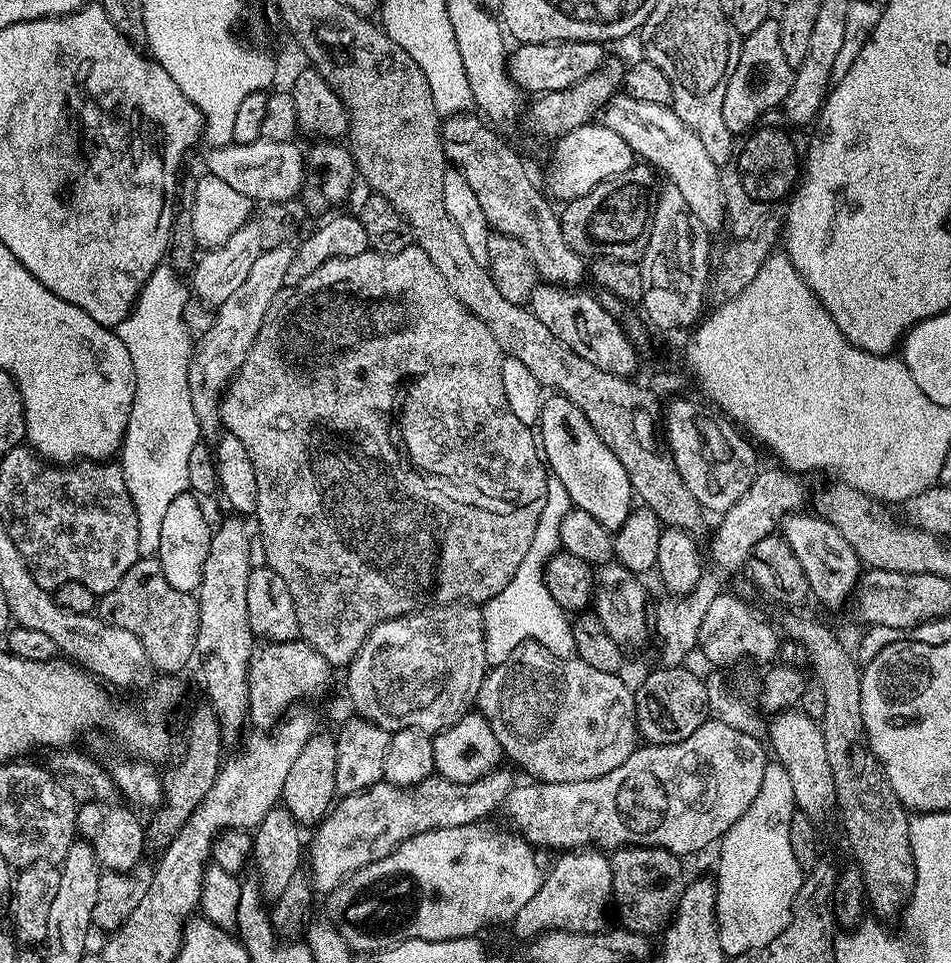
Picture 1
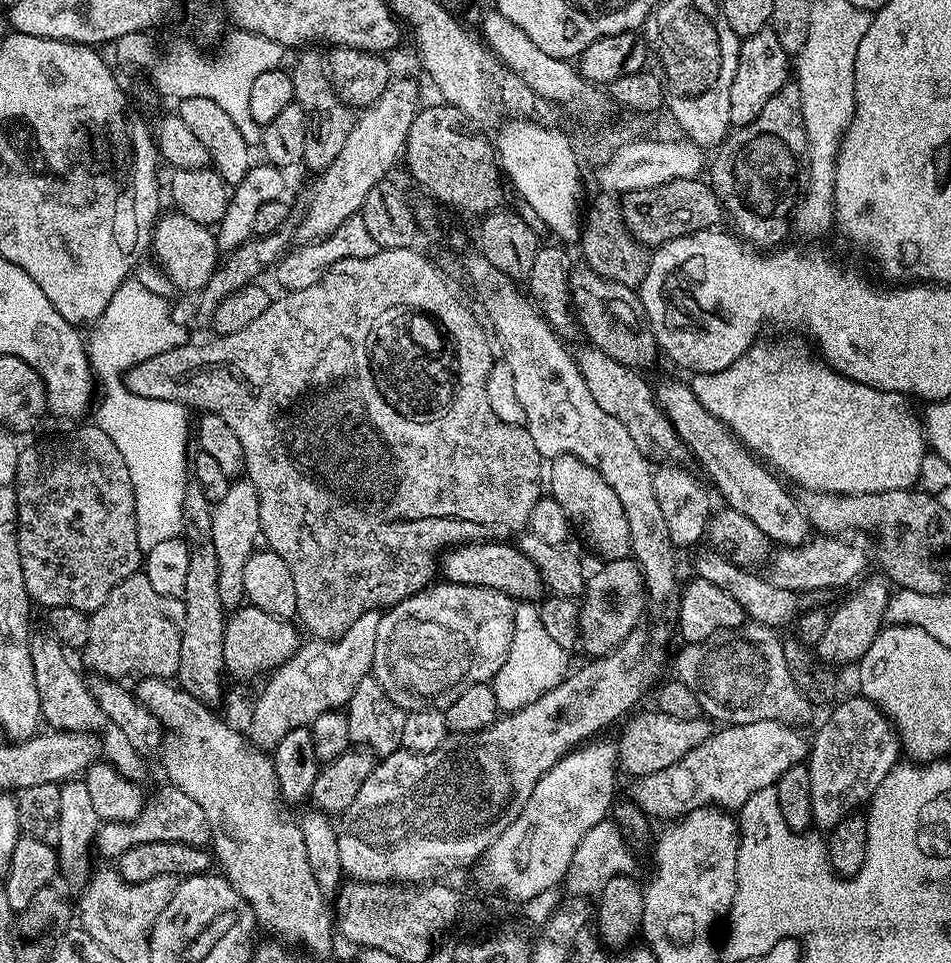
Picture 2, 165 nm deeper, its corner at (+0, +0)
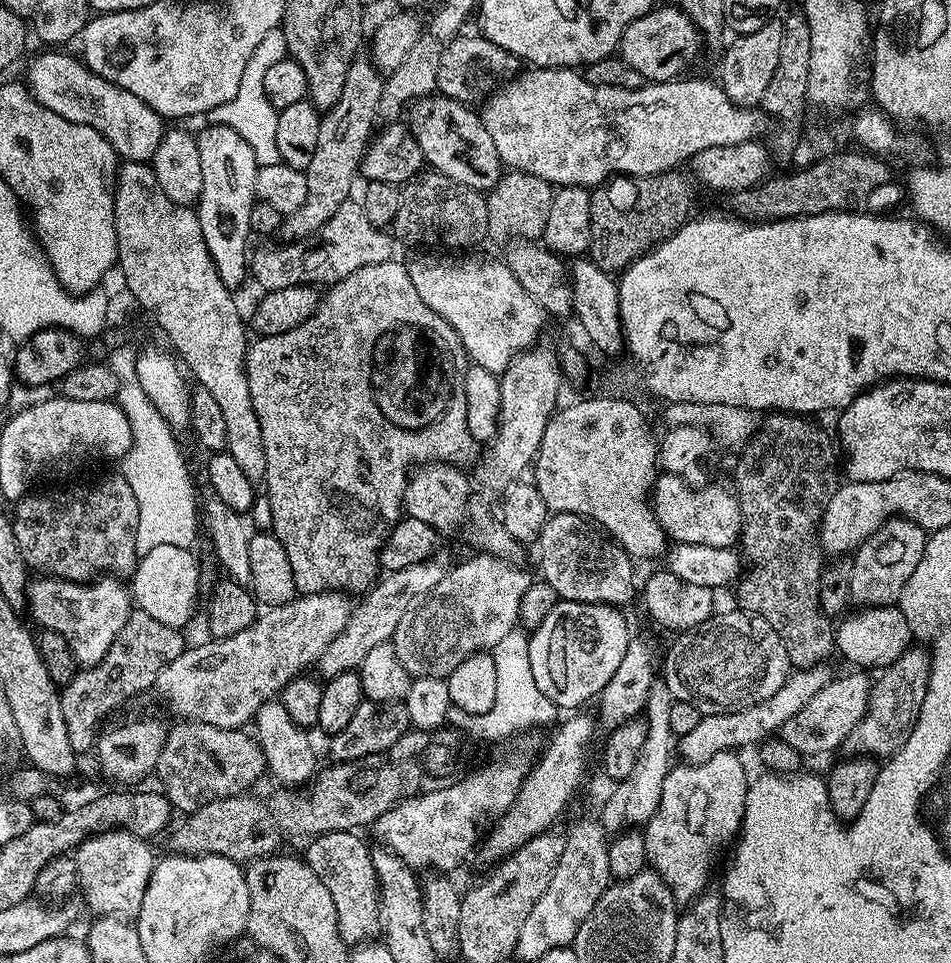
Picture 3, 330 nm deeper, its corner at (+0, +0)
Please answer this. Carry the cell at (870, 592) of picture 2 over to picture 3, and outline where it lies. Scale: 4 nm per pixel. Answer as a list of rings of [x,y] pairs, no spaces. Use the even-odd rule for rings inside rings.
[[[903,518],[890,519],[878,530],[874,530],[874,534],[863,540],[851,557],[851,603],[864,608],[887,608],[895,605],[910,574],[914,574],[914,569],[918,567],[928,538],[929,533],[922,526]]]

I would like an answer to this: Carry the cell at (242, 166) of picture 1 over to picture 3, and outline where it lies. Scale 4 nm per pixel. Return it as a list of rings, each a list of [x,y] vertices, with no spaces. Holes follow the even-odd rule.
[[[44,50],[28,64],[26,87],[39,104],[54,110],[75,124],[85,124],[98,130],[109,140],[116,155],[125,161],[151,161],[166,131],[165,117],[146,106],[142,98],[106,82],[84,65],[83,59],[67,56],[64,50]]]

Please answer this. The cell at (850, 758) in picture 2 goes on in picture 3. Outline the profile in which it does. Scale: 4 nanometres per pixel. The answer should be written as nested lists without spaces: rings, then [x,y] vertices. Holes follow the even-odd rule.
[[[909,646],[894,663],[877,675],[880,677],[875,677],[866,714],[844,739],[842,748],[845,753],[887,758],[893,756],[910,738],[918,710],[922,710],[922,698],[926,698],[926,686],[932,669],[931,655],[925,649],[923,652],[916,647]]]

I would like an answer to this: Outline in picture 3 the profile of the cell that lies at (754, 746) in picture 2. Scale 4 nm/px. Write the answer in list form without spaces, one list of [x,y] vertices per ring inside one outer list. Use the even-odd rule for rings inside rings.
[[[852,670],[849,676],[837,675],[826,686],[822,686],[822,690],[818,690],[818,694],[814,694],[814,698],[810,698],[810,702],[806,702],[806,706],[794,714],[794,718],[780,727],[779,739],[790,742],[790,746],[794,746],[794,750],[798,750],[804,758],[839,749],[850,730],[862,722],[868,709],[873,685],[868,676],[869,673],[864,670]]]

